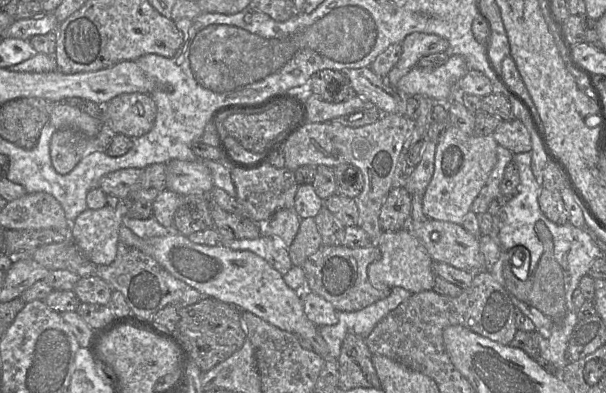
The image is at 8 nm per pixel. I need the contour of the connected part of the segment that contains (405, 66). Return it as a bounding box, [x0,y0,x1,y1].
[386,32,449,86]

